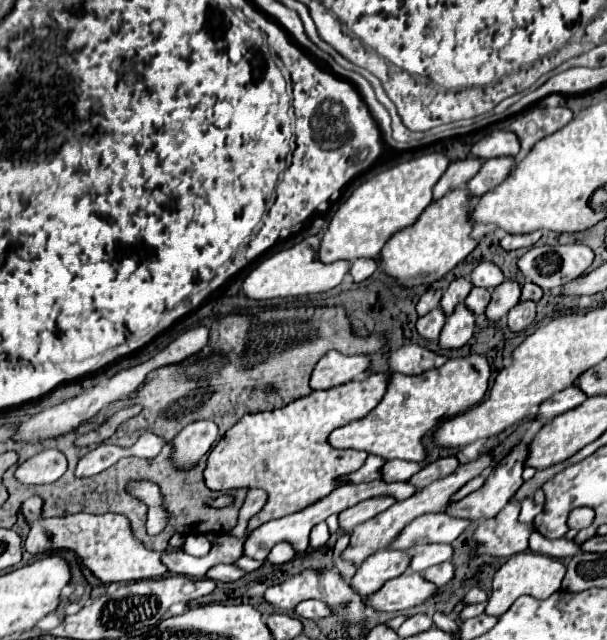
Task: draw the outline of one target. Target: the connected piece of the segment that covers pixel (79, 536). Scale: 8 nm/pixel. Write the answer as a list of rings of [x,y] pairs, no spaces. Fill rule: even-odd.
[[[38,496],[28,498],[21,506],[21,512],[30,527],[26,552],[48,554],[56,550],[72,550],[102,584],[154,580],[166,574],[166,568],[160,562],[164,552],[142,548],[142,544],[130,534],[130,522],[122,514],[72,514],[66,518],[44,518],[42,506],[43,501]]]

